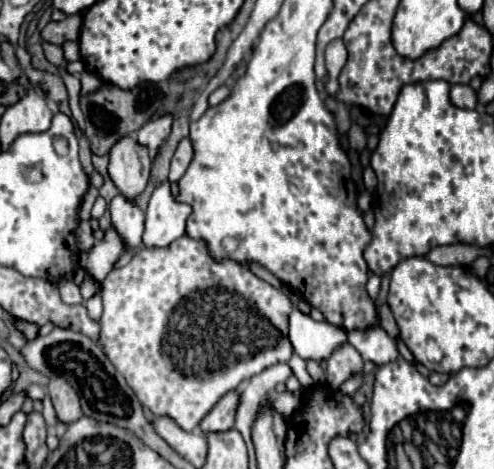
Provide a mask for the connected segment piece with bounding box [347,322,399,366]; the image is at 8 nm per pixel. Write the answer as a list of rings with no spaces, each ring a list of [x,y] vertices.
[[[377,322],[371,328],[365,328],[365,330],[353,330],[347,336],[349,336],[349,342],[361,354],[361,358],[371,360],[377,366],[393,362],[399,358],[395,340],[383,330],[381,322]]]

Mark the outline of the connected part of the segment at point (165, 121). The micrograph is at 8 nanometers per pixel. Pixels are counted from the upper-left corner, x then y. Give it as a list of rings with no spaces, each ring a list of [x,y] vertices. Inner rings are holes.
[[[173,114],[159,116],[159,118],[147,122],[141,128],[139,134],[137,134],[137,138],[141,140],[141,144],[145,144],[149,148],[159,148],[167,140],[167,136],[171,132],[171,122],[173,122]]]

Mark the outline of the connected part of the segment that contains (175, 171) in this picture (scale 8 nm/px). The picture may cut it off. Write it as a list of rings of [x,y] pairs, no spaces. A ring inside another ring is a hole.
[[[183,138],[183,140],[179,142],[179,146],[177,146],[177,152],[175,152],[173,160],[171,160],[169,180],[171,180],[171,182],[177,182],[177,180],[185,174],[185,170],[187,170],[187,166],[189,166],[191,160],[193,160],[191,140],[189,140],[189,138]]]

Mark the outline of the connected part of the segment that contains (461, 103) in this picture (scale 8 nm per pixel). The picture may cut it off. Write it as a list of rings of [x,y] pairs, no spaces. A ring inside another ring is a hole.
[[[455,84],[449,90],[451,104],[457,108],[477,108],[477,94],[467,84]]]

